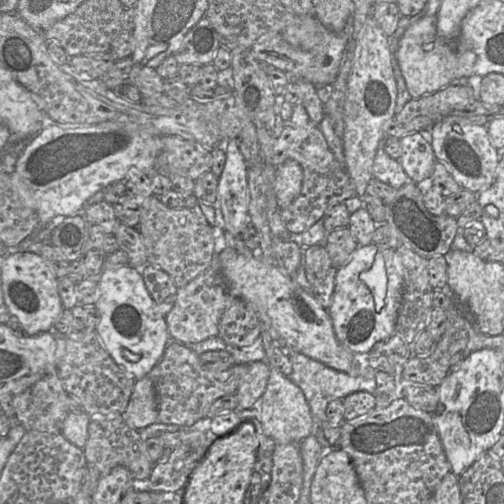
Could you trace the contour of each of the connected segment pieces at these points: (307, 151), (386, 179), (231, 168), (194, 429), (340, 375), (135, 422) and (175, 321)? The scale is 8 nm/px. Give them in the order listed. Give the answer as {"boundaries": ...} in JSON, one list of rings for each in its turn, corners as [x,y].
{"boundaries":[[[[312,122],[304,127],[286,124],[280,136],[273,138],[273,141],[273,165],[278,167],[287,160],[294,160],[303,171],[299,195],[281,211],[282,221],[290,234],[306,231],[321,221],[332,207],[355,195],[355,185],[346,170],[346,164],[342,165],[335,158],[318,125]]],[[[384,136],[378,144],[373,161],[373,178],[378,179],[395,189],[399,189],[411,182],[411,178],[405,173],[399,160],[391,158],[385,151],[388,137]]],[[[224,140],[226,161],[218,178],[217,200],[224,218],[225,230],[239,235],[250,223],[247,165],[236,140]]],[[[199,420],[183,429],[180,447],[171,452],[166,463],[155,464],[142,488],[149,492],[173,494],[184,490],[195,466],[203,459],[211,444],[218,438],[208,428],[208,420]]],[[[295,352],[292,357],[293,369],[288,376],[289,379],[297,385],[303,392],[312,415],[312,425],[314,420],[327,420],[326,408],[328,404],[336,399],[343,400],[351,393],[366,391],[373,395],[377,394],[377,384],[375,372],[365,364],[358,363],[358,369],[355,374],[341,372],[324,365],[321,362],[313,360],[304,354]]],[[[149,376],[135,380],[122,417],[129,427],[137,431],[158,422],[156,395]]],[[[214,254],[205,272],[177,289],[173,308],[165,316],[170,338],[181,344],[192,344],[217,336],[221,316],[232,298],[234,297],[221,274],[219,256]]]]}

